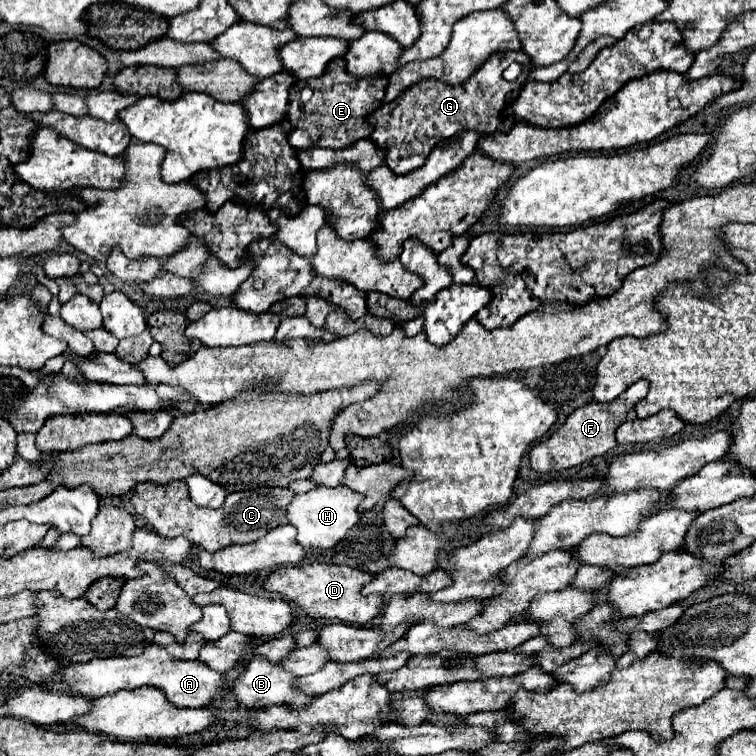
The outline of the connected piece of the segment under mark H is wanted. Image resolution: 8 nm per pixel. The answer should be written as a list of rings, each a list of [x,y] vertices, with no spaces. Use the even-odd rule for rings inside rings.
[[[313,488],[305,494],[297,494],[293,502],[285,508],[287,522],[297,528],[297,542],[303,548],[333,548],[345,534],[359,522],[357,506],[363,496],[357,496],[351,488]]]

